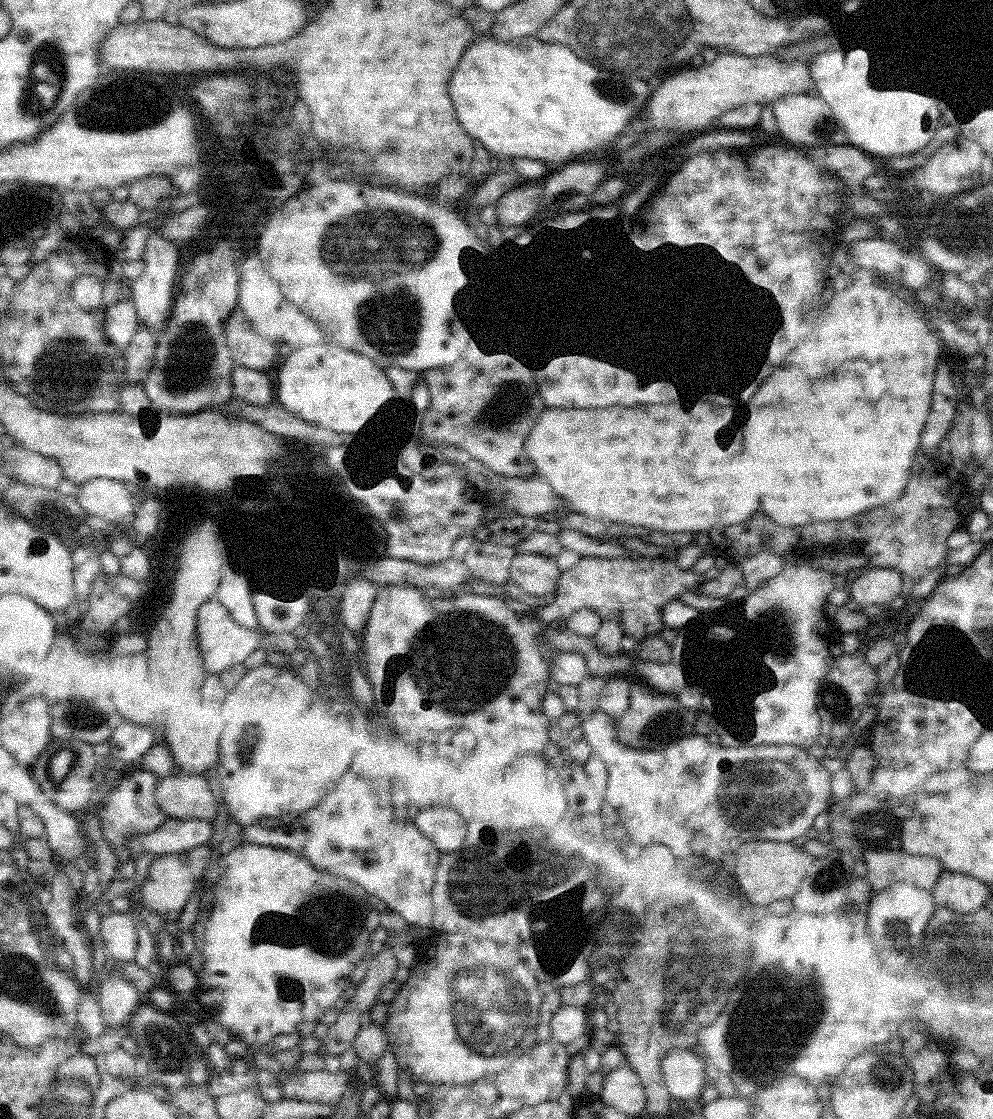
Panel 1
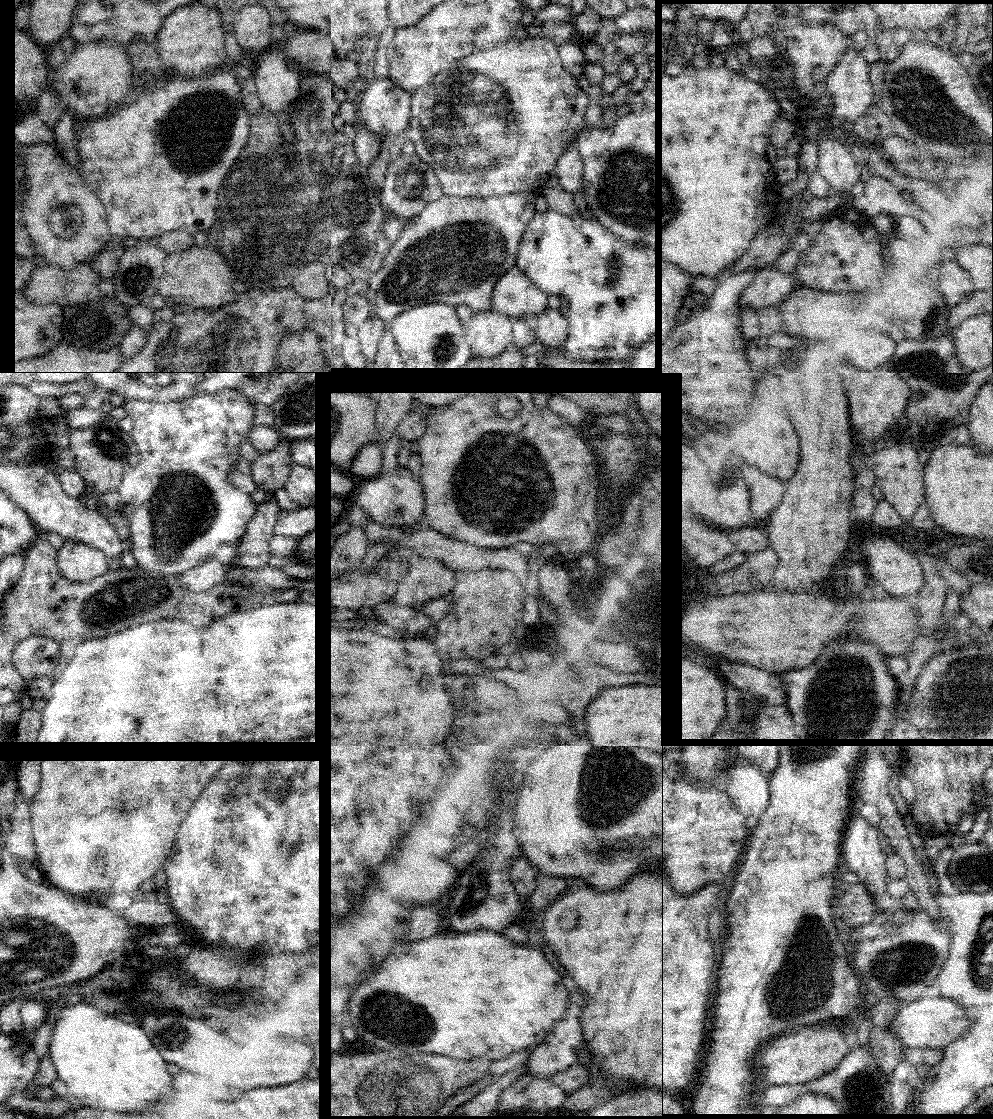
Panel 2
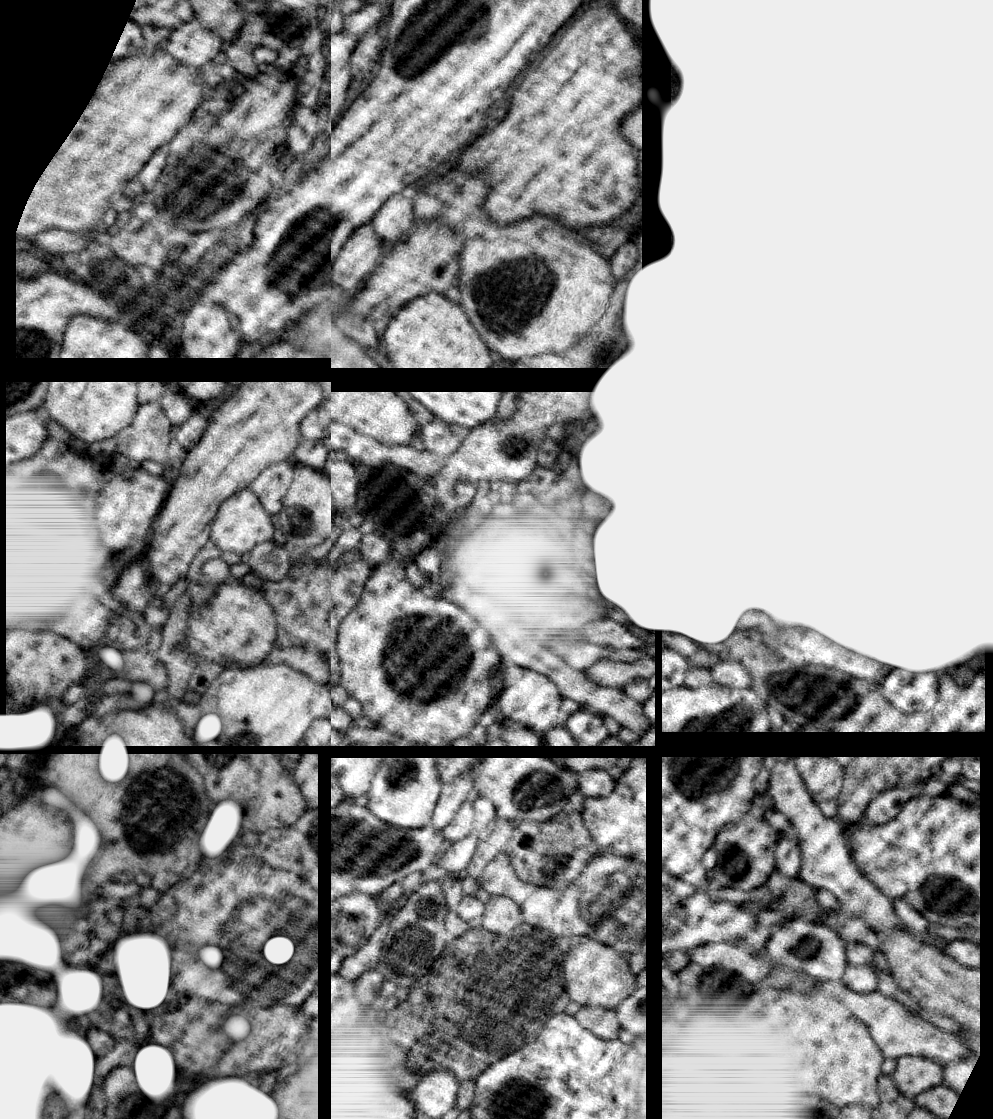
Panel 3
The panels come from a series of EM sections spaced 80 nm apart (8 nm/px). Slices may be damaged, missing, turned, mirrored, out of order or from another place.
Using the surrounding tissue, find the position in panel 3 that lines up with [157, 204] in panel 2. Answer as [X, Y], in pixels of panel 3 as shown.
[591, 1060]

